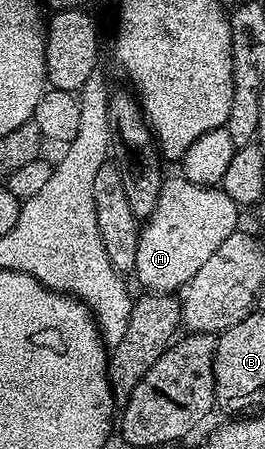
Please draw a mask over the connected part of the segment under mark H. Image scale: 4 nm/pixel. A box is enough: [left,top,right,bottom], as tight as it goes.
[134,175,241,293]

